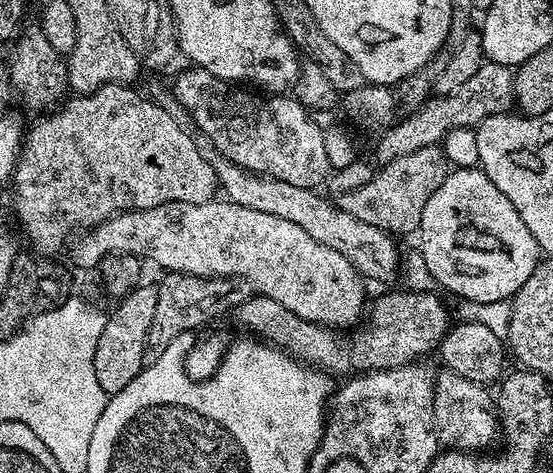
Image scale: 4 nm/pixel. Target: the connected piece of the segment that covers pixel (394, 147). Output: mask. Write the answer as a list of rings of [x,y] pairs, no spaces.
[[[482,61],[465,86],[458,88],[452,95],[432,97],[418,110],[412,110],[402,120],[396,121],[390,128],[378,135],[379,143],[375,146],[376,163],[386,164],[397,160],[397,156],[409,156],[417,148],[438,146],[451,129],[459,127],[478,127],[478,122],[486,123],[495,114],[510,114],[515,105],[515,76],[512,67],[496,62]]]

